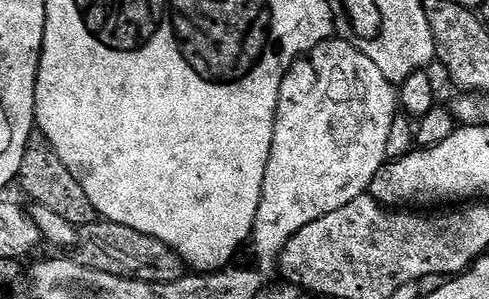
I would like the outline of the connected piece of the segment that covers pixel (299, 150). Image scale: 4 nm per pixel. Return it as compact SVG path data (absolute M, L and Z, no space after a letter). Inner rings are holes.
M333 35L312 49L310 60L312 60L312 81L310 78L304 77L301 79L300 85L296 85L295 76L289 75L284 78L280 88L280 102L276 108L276 122L274 123L274 139L270 147L270 159L266 163L262 195L256 212L256 226L253 227L250 238L251 244L256 244L256 257L260 260L260 269L264 273L277 268L280 252L286 247L286 243L290 243L290 239L294 239L294 235L298 235L298 231L302 231L302 227L306 227L306 223L314 223L318 219L322 219L322 215L326 215L330 211L338 211L338 207L346 207L346 203L365 196L371 190L374 175L378 175L386 164L386 139L390 139L390 127L398 115L397 86L389 82L386 75L382 75L377 64L368 59L360 50L359 44L351 45L350 42L343 41L340 35Z

